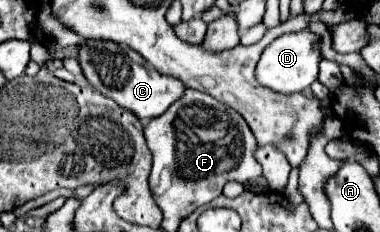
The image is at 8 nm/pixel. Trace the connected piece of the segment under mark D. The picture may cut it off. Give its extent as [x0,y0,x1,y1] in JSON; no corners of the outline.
[255,30,321,96]

